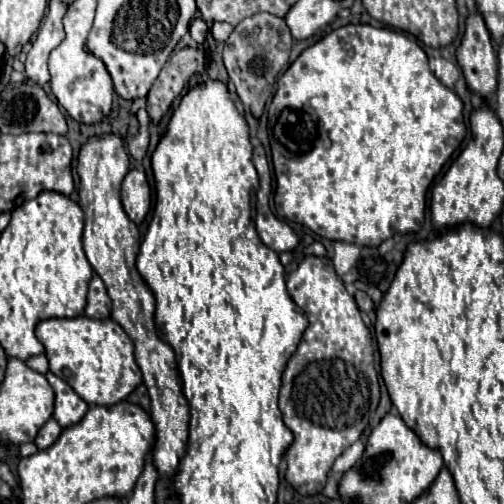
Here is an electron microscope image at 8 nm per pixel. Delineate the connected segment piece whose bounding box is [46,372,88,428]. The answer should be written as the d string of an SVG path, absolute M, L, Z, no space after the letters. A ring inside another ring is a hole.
M46 372L46 378L48 378L48 382L52 384L54 394L56 394L54 418L58 420L58 424L60 424L62 428L66 428L66 426L76 424L78 420L82 420L82 416L84 416L86 410L88 410L88 404L86 404L62 378L58 378L56 374Z

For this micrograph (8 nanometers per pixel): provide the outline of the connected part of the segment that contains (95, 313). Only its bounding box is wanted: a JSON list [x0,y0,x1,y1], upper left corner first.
[84,274,112,318]

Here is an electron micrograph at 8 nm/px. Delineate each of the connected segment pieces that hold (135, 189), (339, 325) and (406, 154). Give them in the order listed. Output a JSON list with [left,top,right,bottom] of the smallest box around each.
[[122,170,150,224],[280,256,380,496],[268,24,466,246]]

